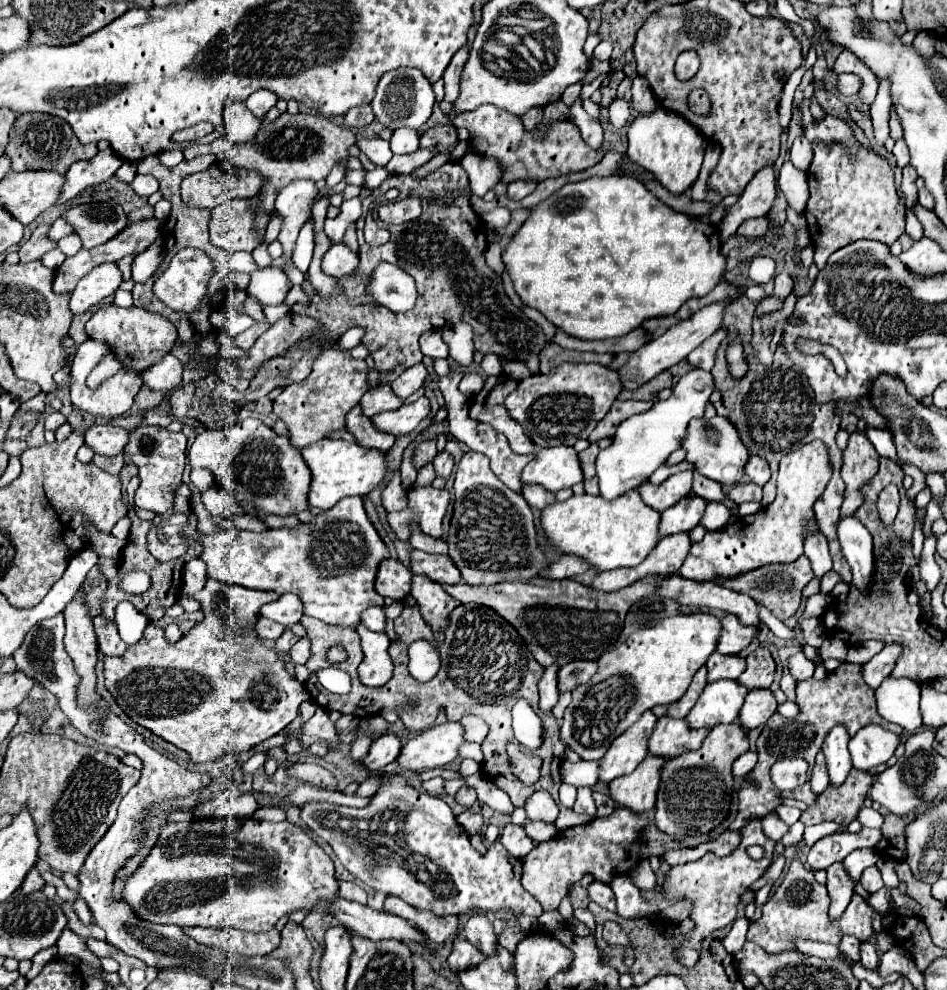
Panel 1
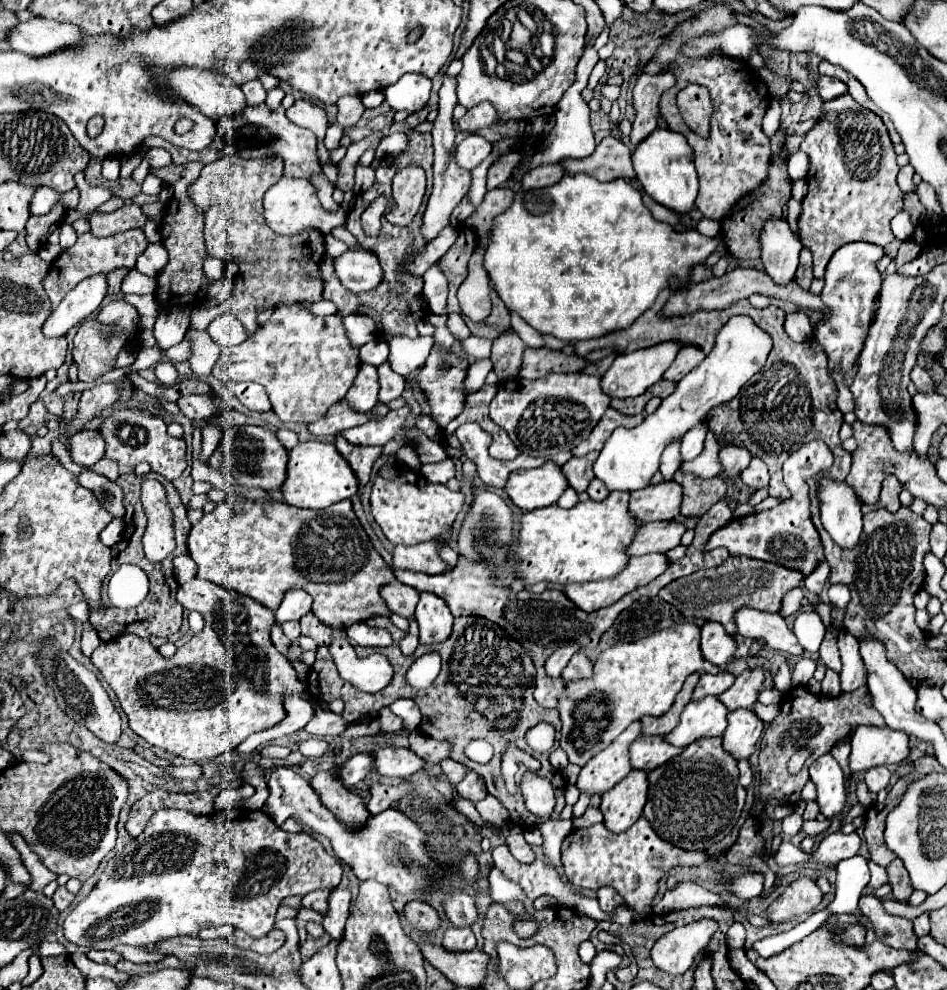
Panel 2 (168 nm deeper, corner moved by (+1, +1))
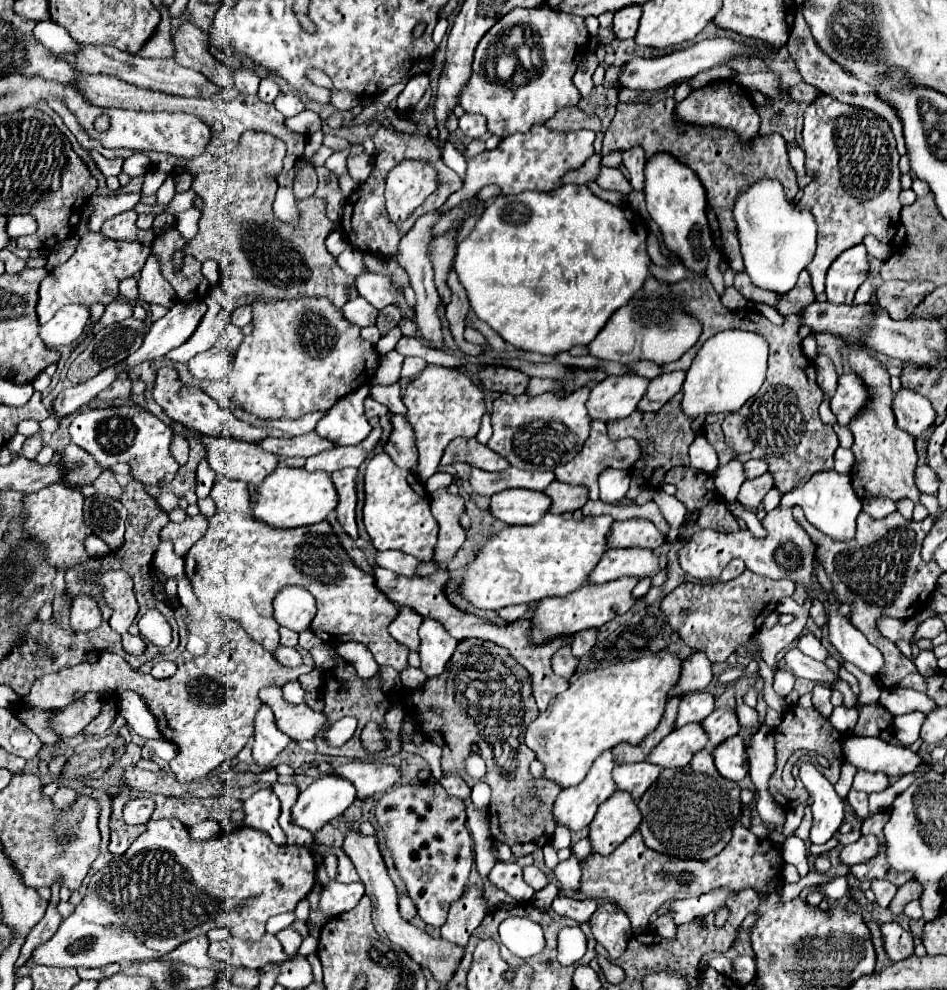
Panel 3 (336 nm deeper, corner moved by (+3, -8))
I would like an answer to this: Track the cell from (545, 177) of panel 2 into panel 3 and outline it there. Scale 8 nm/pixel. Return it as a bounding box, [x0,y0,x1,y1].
[563,154,601,184]

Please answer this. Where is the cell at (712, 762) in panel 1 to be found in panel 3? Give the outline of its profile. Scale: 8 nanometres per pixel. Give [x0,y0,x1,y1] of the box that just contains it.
[637,750,741,858]

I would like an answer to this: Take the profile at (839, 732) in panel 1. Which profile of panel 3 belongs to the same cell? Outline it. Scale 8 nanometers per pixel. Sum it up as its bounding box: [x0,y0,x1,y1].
[799,762,845,844]

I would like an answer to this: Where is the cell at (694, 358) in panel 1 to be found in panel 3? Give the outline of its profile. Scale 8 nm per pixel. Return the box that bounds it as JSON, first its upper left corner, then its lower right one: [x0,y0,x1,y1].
[637,372,685,412]

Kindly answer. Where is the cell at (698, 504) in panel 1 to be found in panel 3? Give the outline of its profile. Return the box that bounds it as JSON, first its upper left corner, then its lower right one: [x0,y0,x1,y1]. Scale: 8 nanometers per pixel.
[589,548,657,584]

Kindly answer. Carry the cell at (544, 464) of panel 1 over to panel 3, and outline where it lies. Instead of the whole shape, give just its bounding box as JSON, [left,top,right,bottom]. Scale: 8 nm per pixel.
[489,490,551,526]

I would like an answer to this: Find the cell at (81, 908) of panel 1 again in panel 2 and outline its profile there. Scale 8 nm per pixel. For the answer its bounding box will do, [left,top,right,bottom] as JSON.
[53,887,75,911]

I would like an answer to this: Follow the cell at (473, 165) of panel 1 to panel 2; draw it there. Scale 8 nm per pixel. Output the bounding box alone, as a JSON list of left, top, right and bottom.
[517,47,599,171]

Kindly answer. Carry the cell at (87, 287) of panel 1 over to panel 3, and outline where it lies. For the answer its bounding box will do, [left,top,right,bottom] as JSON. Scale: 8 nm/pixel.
[41,306,91,348]

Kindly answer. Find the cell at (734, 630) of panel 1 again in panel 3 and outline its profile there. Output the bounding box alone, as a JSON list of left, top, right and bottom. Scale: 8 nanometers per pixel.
[669,652,711,698]

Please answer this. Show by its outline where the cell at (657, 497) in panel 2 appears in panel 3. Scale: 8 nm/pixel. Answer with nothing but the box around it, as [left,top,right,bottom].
[607,518,665,550]

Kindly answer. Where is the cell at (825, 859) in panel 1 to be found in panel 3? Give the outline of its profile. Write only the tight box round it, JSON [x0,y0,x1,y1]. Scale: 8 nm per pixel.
[841,834,879,866]

